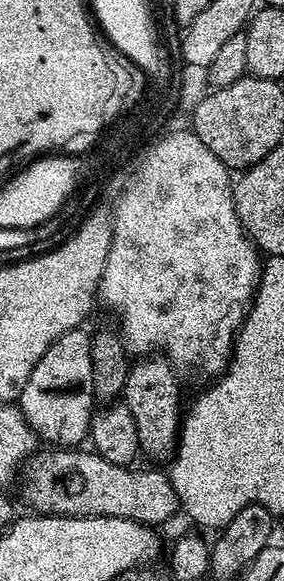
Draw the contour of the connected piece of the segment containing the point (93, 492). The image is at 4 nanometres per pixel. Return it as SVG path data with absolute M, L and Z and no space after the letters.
M47 449L47 452L36 453L26 464L27 495L31 498L32 512L40 515L65 515L68 519L96 519L98 515L131 519L134 523L156 525L163 523L174 511L180 510L179 498L171 484L170 474L163 471L135 471L131 467L113 465L105 457L86 449Z

